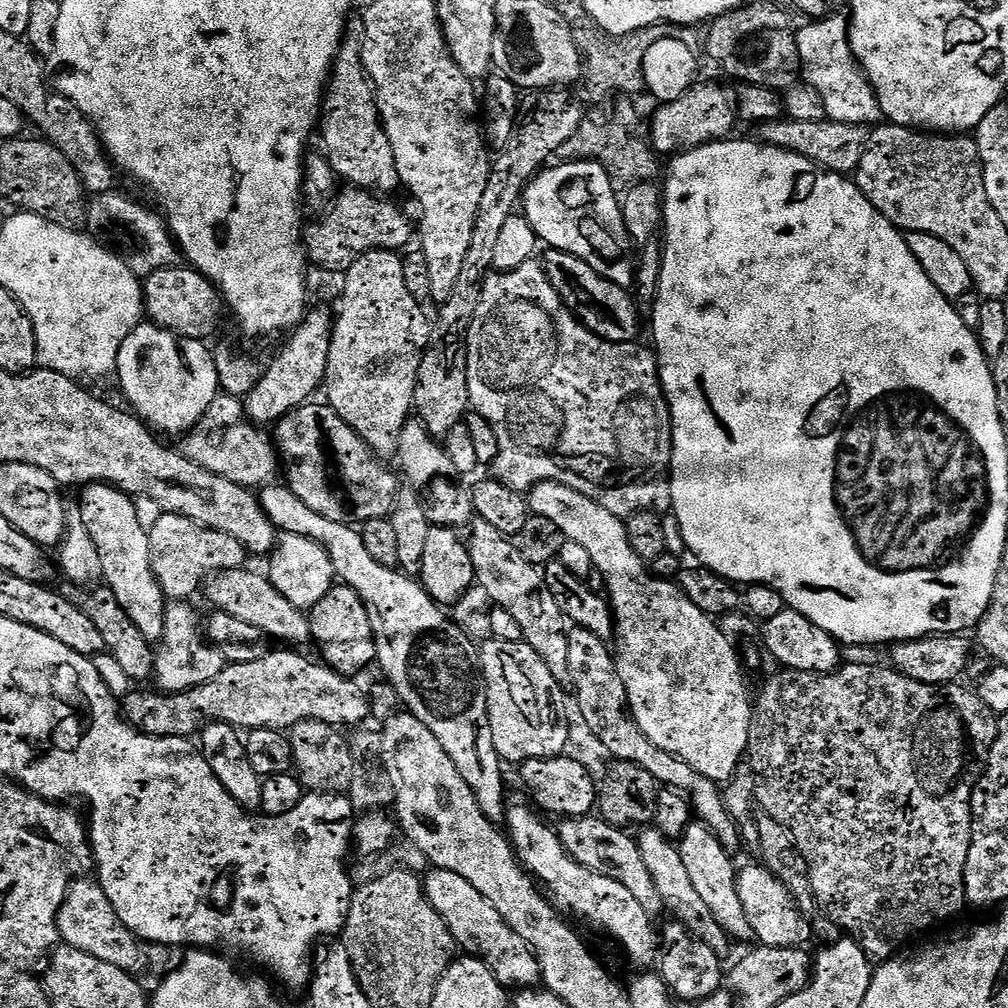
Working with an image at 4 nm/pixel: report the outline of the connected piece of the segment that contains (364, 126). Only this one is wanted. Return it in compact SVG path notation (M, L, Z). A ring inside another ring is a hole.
M349 19L346 25L346 35L340 45L340 52L332 64L332 74L328 77L328 87L324 89L324 102L318 121L318 136L324 139L322 152L328 158L330 166L341 181L347 182L353 188L362 188L373 194L392 194L401 183L395 166L394 152L390 140L380 120L379 108L376 105L376 91L371 81L365 75L362 60L361 44L362 24L359 19Z

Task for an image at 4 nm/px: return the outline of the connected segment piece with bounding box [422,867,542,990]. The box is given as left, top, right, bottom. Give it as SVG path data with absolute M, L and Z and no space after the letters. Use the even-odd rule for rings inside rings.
M433 867L423 877L422 883L430 906L434 906L442 922L446 922L453 941L459 947L461 944L467 955L483 960L484 965L494 973L500 984L517 984L515 987L523 990L541 983L539 962L530 945L506 924L498 910L482 894L474 890L470 882L461 875L454 874L452 870Z

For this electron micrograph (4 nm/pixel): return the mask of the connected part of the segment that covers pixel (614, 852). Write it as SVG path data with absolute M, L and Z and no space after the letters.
M598 814L569 816L561 819L555 825L555 830L556 837L562 842L562 846L579 864L598 874L606 874L606 878L614 878L614 882L622 882L622 886L626 886L626 890L634 894L642 910L646 910L649 914L661 911L658 890L655 889L654 879L642 860L635 835L627 836L629 833L625 829L615 828Z

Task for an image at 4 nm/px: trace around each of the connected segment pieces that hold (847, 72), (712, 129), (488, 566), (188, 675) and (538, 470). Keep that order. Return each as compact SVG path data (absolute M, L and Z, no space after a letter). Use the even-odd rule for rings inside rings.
M829 14L823 18L813 19L796 33L798 50L800 51L800 67L802 76L810 86L822 96L825 103L827 119L834 122L876 126L881 123L882 113L876 91L868 81L868 75L861 68L850 50L848 41L848 16Z
M712 80L694 82L677 100L669 100L659 105L660 109L652 116L652 138L650 144L657 153L676 154L681 150L697 148L699 144L710 144L713 140L722 140L733 135L732 127L738 124L739 106L737 89L727 88L724 84L715 84Z
M476 518L470 524L466 543L470 550L470 562L474 562L476 584L493 601L495 607L506 610L514 622L518 622L518 630L522 630L524 643L532 647L550 666L550 674L561 682L567 681L569 665L568 631L562 610L558 610L558 602L550 595L550 589L544 581L543 571L537 565L526 562L518 550L515 539L502 534L490 522Z
M168 600L165 603L164 639L159 641L154 652L156 655L154 684L161 692L185 692L194 686L202 686L218 678L218 674L222 674L224 669L226 661L221 652L202 643L202 620L196 617L196 612L190 605L188 600Z
M529 262L510 269L509 272L497 271L494 278L484 284L478 310L474 314L474 322L468 331L468 403L471 411L477 412L494 428L498 438L497 458L490 465L491 475L510 486L516 492L527 493L536 484L549 480L562 486L570 486L578 490L578 494L586 494L586 498L594 498L598 506L606 506L610 514L627 518L635 512L667 513L672 507L672 486L670 473L672 470L672 415L668 409L668 399L664 396L664 387L660 381L660 366L656 363L656 353L651 347L643 348L640 342L631 344L612 344L608 340L598 338L576 315L562 302L558 290L554 290L549 273L537 262ZM628 446L628 460L642 466L654 466L654 470L642 478L640 482L628 484L624 488L608 490L606 488L606 462L620 466L624 460L624 450Z

